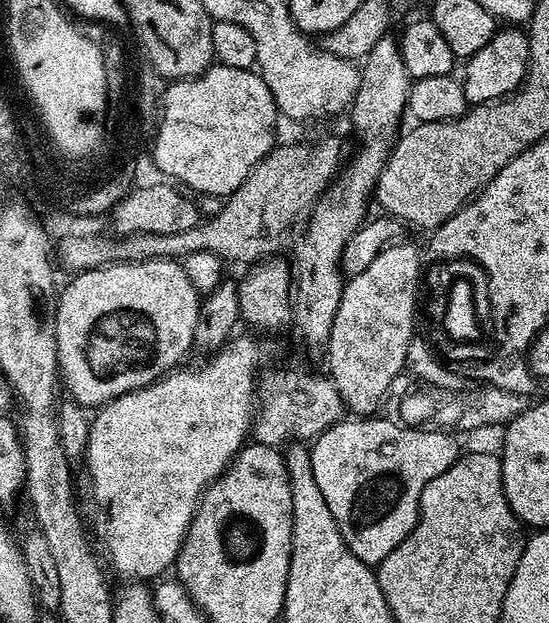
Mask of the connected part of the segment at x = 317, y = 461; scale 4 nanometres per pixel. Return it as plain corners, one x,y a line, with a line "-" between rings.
344,418
339,423
334,424
332,428
326,428
321,435
316,436
310,445
311,450
311,469
313,470
313,478
317,480
317,487
321,490
321,494
325,496
325,502
329,502
329,511
332,512
333,518
337,522
337,530
341,530
341,538
345,538
345,542
349,546
349,550
353,550
353,554
357,558
361,558
361,562
377,566
383,559
387,557
393,549
401,546
401,542
405,542
405,538
413,530
413,526
419,520
419,499
421,498
421,490
425,490
425,486
433,478
437,478
437,474
445,474
445,470
449,470
449,466
453,466
453,462
459,459
461,449
455,445
455,440
450,431
447,430
427,430
431,432
422,432
419,426
404,426
402,423
394,424
391,420
379,420
380,418

